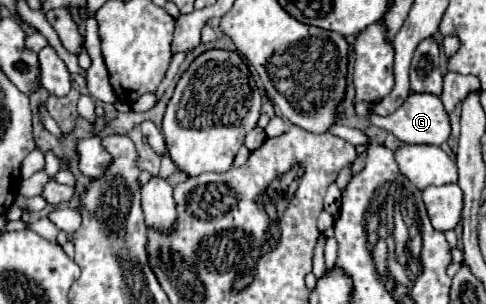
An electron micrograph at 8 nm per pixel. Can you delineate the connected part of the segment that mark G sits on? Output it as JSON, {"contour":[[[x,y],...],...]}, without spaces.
{"contour":[[[410,93],[410,97],[402,103],[402,107],[398,111],[394,111],[388,117],[380,117],[380,115],[372,113],[368,117],[368,121],[376,127],[390,131],[404,143],[418,143],[418,145],[442,145],[444,141],[448,141],[450,131],[452,131],[450,117],[448,117],[440,97],[430,95],[430,93]]]}

